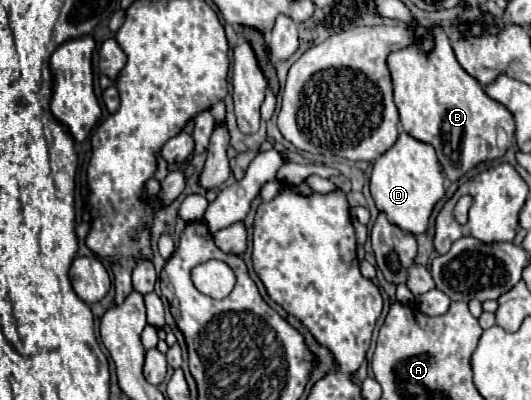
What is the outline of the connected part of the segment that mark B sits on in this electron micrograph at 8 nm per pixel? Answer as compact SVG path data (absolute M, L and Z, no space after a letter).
M435 29L433 37L433 53L423 55L417 47L401 49L389 55L387 65L393 77L395 105L403 131L435 149L443 175L453 183L479 163L503 157L513 143L515 121L501 103L491 99L485 89L461 69L445 31Z

